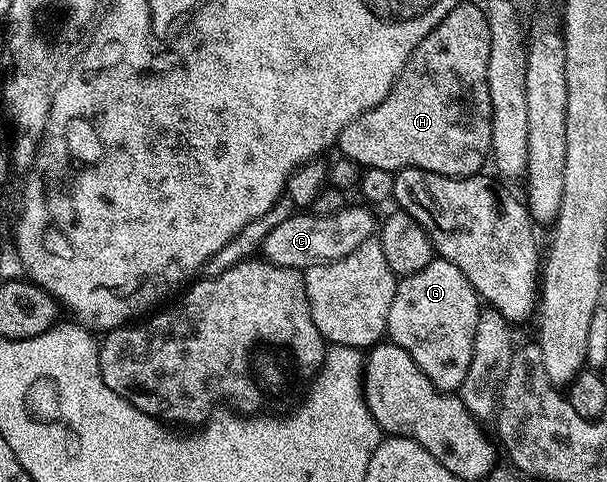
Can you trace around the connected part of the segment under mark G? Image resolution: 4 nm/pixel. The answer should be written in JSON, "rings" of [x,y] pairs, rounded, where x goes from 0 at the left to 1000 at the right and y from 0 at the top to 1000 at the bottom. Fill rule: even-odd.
{"rings":[[[715,535],[690,568],[656,579],[651,618],[641,645],[638,697],[646,712],[667,722],[671,734],[703,776],[722,813],[751,815],[769,759],[776,759],[786,660],[796,645],[776,585],[741,539]],[[787,631],[787,633],[786,633]]]}

